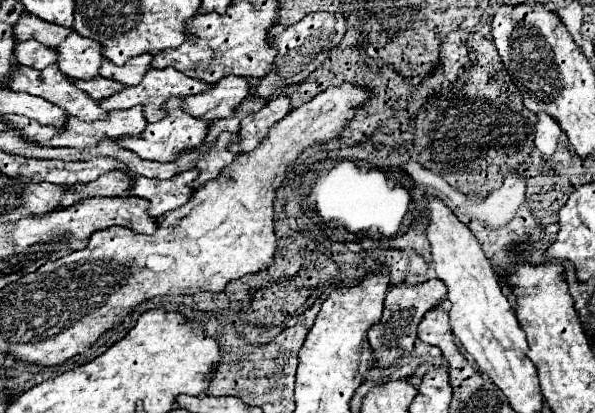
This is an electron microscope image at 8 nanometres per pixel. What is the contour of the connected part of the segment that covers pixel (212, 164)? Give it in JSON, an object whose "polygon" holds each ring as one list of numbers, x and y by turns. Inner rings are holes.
{"polygon":[[221,134,221,136,217,138,215,148,213,148,209,154,205,154,205,156,199,160,199,164,197,164,197,168,199,168,201,174,199,174,199,178,193,182,195,188,199,188,199,186,203,186,205,182,217,178,217,176,221,174,221,170,223,170,225,166,229,166,229,164,237,158,237,154,229,150,229,146,235,144,235,142,239,142,239,136,237,136,237,134,233,134,233,136]]}

